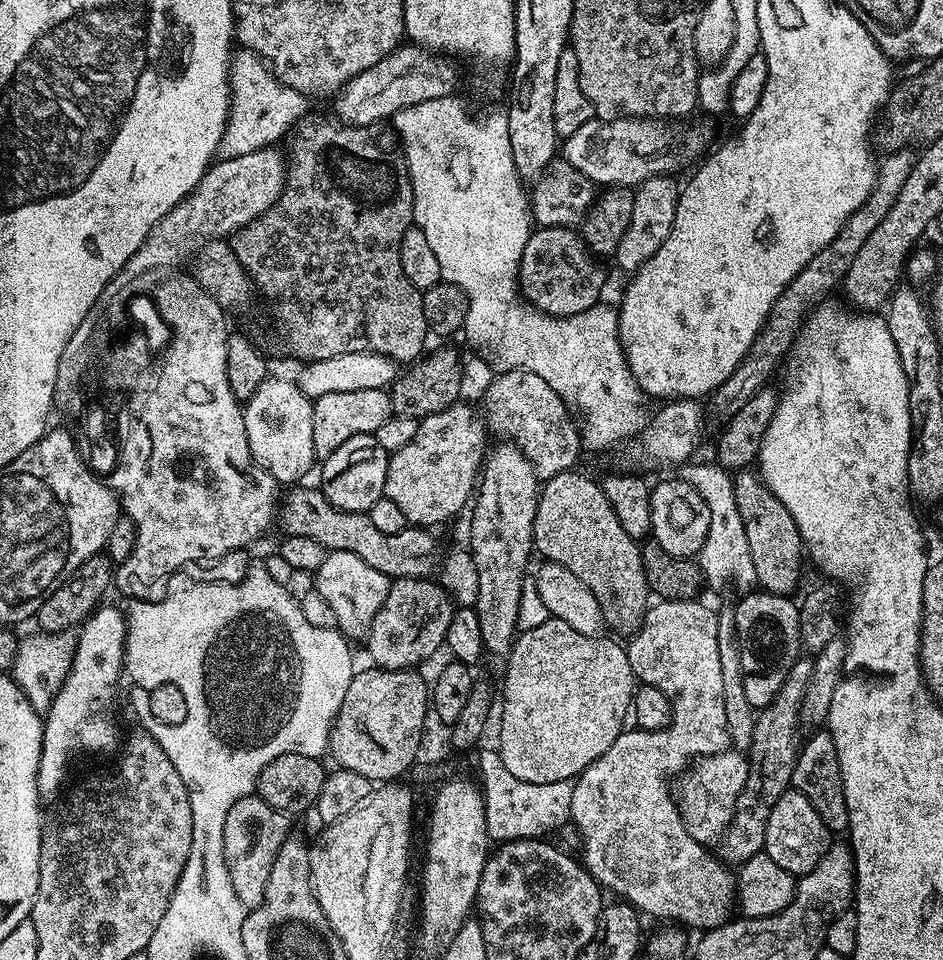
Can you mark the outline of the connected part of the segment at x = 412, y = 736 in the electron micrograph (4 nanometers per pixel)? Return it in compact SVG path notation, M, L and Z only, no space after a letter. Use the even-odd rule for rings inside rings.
M368 666L365 672L357 671L350 682L350 690L346 690L346 698L342 698L342 706L336 715L336 723L332 726L332 738L330 741L330 756L333 756L335 762L341 768L349 768L358 774L362 774L367 780L373 782L396 782L401 779L400 775L416 764L416 755L418 754L419 739L422 736L422 722L426 712L430 707L430 686L416 670L412 668L377 668Z

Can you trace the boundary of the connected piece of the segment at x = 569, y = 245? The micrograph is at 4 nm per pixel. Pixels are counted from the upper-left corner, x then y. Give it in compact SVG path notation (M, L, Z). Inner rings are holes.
M537 227L529 235L520 255L518 277L523 299L537 312L547 316L573 316L597 303L604 276L588 272L589 253L583 240L572 228Z

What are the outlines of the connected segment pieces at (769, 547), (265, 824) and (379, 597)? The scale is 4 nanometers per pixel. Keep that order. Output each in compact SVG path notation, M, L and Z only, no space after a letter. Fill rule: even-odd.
M737 471L732 481L732 490L744 533L750 542L750 558L754 562L756 583L765 592L788 594L791 593L796 558L802 552L800 528L786 510L786 506L778 502L778 498L765 486L763 479L753 472Z
M259 794L242 798L230 806L224 823L224 857L234 894L238 894L238 902L242 902L245 909L257 908L264 900L267 884L264 876L270 876L278 852L289 839L288 820L285 813L267 804ZM236 864L240 864L240 872L236 872Z
M329 552L322 566L314 574L314 590L330 602L334 610L336 628L349 641L363 641L371 629L376 615L382 610L382 602L386 602L390 577L382 574L382 570L374 570L374 566L362 562L358 554L345 552Z

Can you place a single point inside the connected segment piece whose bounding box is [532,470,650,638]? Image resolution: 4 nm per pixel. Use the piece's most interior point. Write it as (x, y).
(574, 525)

